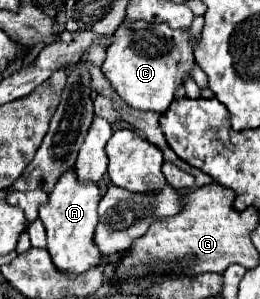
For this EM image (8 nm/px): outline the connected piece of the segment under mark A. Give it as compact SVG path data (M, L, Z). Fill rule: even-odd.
M74 168L66 170L58 182L54 184L54 190L48 196L48 202L40 206L40 220L44 222L46 234L48 234L48 252L52 256L52 262L58 270L68 272L70 276L82 274L84 270L100 264L100 254L94 246L94 228L98 224L98 208L100 202L100 190L96 182L80 182Z

